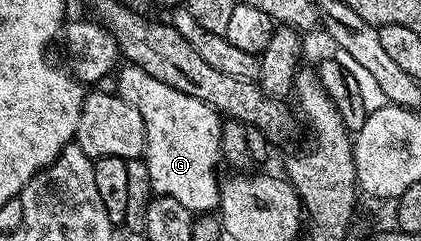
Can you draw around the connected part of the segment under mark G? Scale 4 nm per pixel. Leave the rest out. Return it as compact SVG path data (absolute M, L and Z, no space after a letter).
M127 64L125 68L122 74L117 74L116 92L140 111L146 137L154 137L154 141L146 141L144 154L153 192L176 199L193 213L217 210L220 192L217 169L222 161L224 122L218 110L184 95L184 91L176 91L176 87L168 87L168 83L160 83L140 67Z

